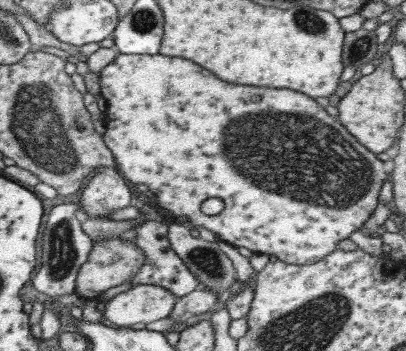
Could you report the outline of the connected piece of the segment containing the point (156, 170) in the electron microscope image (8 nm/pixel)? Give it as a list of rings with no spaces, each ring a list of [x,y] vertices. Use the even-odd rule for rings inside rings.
[[[118,52],[118,55],[112,59],[110,63],[104,66],[100,72],[97,74],[98,76],[98,85],[99,92],[101,97],[105,100],[106,109],[104,111],[104,126],[105,131],[101,135],[103,139],[104,145],[111,151],[113,155],[113,159],[116,163],[116,167],[118,167],[118,172],[122,173],[122,177],[130,184],[130,183],[142,183],[145,185],[148,190],[154,194],[157,198],[157,205],[166,209],[166,211],[170,211],[173,216],[176,217],[187,217],[187,221],[192,226],[200,226],[218,237],[219,240],[222,240],[226,244],[230,244],[234,247],[244,247],[244,249],[248,249],[253,253],[262,253],[262,255],[274,255],[277,260],[283,261],[284,263],[296,265],[304,265],[308,263],[314,263],[319,259],[322,259],[326,254],[332,253],[337,247],[339,242],[342,240],[346,240],[349,238],[350,234],[356,230],[359,230],[361,226],[366,222],[366,219],[370,217],[370,214],[376,208],[376,204],[378,204],[378,193],[380,191],[380,186],[386,180],[388,180],[388,173],[384,171],[384,165],[381,161],[379,161],[375,154],[371,151],[368,151],[364,145],[362,145],[359,141],[356,141],[355,137],[352,137],[347,131],[346,128],[337,120],[337,118],[333,118],[330,115],[326,114],[324,108],[322,108],[315,100],[303,93],[298,91],[292,91],[291,89],[284,89],[283,87],[258,87],[252,85],[230,85],[230,83],[224,83],[224,81],[220,81],[220,79],[216,79],[210,71],[206,71],[206,69],[202,69],[202,67],[198,67],[198,65],[194,65],[192,61],[188,61],[188,59],[180,59],[180,57],[172,57],[172,59],[168,59],[168,56],[154,54],[154,55],[140,55],[140,54],[121,54]],[[210,197],[218,197],[222,203],[224,203],[224,209],[218,215],[206,215],[200,211],[200,203],[204,203],[206,199],[210,199]]]

